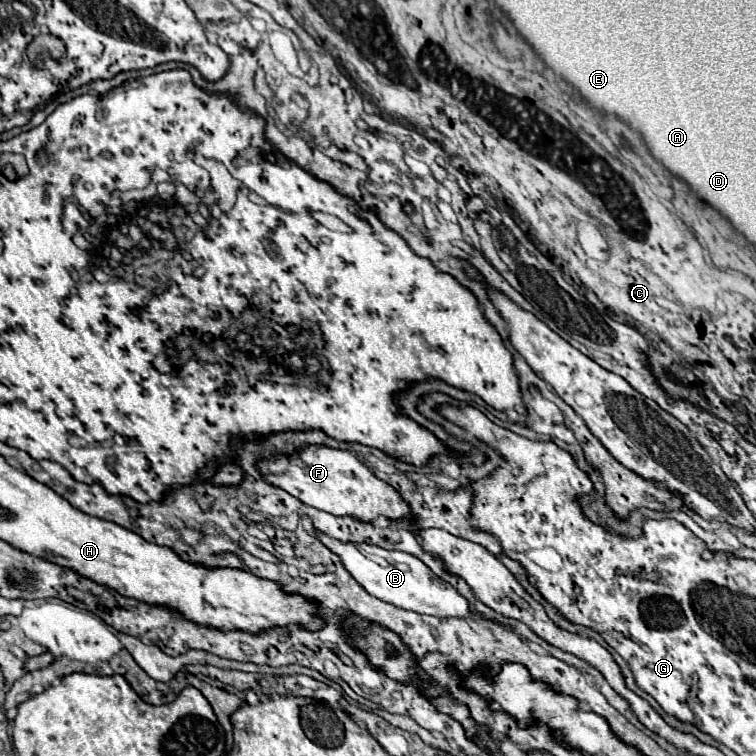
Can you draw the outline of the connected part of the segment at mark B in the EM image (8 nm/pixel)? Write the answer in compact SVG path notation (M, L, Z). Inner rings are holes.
M317 534L317 538L333 550L343 566L349 570L349 574L375 598L385 600L389 604L395 604L405 610L413 610L419 614L429 614L429 616L439 616L439 618L473 618L477 612L469 606L469 602L453 590L445 580L435 576L419 558L405 554L405 552L395 552L395 550L383 550L379 546L371 544L343 544L339 540L333 540L325 534Z

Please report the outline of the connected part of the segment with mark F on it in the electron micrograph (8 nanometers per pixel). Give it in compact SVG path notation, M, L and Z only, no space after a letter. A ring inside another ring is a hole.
M307 446L303 452L291 458L263 460L259 468L267 482L271 482L273 486L279 486L301 502L333 516L351 516L359 522L375 522L379 516L385 516L387 520L413 522L413 514L409 514L409 506L401 502L401 494L397 494L393 486L377 478L373 470L369 470L349 452L325 446Z

